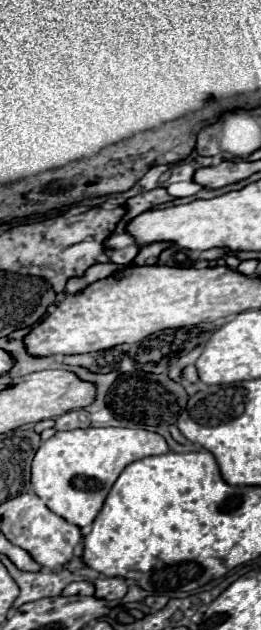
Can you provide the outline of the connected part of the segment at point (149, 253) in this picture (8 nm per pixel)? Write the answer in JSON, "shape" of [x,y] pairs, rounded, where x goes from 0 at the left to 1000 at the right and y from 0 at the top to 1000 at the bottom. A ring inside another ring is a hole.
{"shape":[[[586,386],[586,389],[540,392],[525,408],[510,411],[510,421],[594,421],[625,395],[640,395],[640,386]]]}

